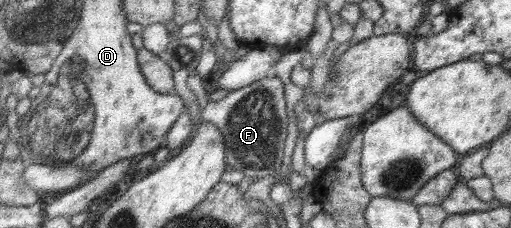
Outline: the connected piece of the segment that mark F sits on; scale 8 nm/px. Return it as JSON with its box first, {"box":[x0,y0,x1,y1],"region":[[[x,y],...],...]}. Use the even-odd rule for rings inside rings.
{"box":[200,72,287,178],"region":[[[271,72],[259,81],[227,93],[223,99],[207,102],[200,113],[201,119],[212,123],[221,134],[228,168],[256,178],[279,170],[283,141],[287,133],[283,87],[283,83]]]}

